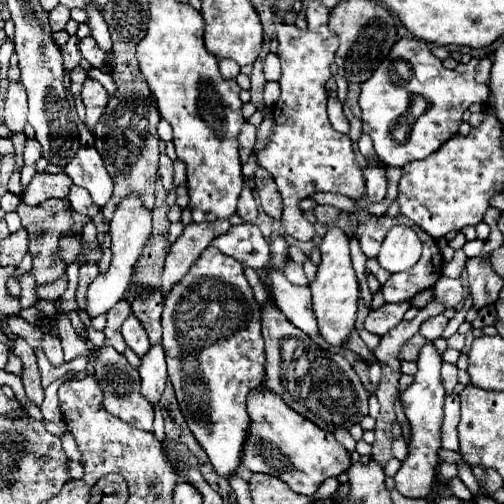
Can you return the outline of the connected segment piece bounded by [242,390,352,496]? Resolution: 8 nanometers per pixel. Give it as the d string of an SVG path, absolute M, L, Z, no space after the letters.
M254 390L250 394L248 414L252 426L242 456L242 464L248 470L282 478L296 494L314 496L326 478L338 478L350 468L350 452L338 444L334 434L320 430L316 424L288 408L282 398L270 390Z

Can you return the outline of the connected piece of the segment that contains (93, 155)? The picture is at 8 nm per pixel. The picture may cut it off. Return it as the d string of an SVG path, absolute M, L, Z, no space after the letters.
M80 148L74 160L64 168L64 172L74 180L76 186L82 186L90 192L98 206L104 206L112 196L112 178L104 168L100 154L90 148Z

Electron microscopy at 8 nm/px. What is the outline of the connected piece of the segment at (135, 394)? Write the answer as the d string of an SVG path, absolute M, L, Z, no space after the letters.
M100 348L98 356L96 356L96 366L94 366L94 374L100 380L100 386L104 390L104 406L110 414L118 416L120 420L140 428L140 430L152 430L152 422L154 422L154 410L152 406L140 396L140 376L138 370L134 370L132 366L128 366L126 358L122 354L118 354L112 348Z

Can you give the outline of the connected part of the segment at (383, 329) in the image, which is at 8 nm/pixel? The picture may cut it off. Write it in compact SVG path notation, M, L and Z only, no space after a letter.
M398 302L398 304L384 304L378 310L370 310L364 328L372 334L384 336L388 334L404 316L404 312L410 308L410 302Z

